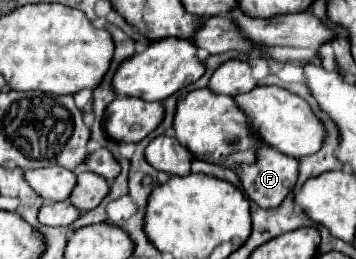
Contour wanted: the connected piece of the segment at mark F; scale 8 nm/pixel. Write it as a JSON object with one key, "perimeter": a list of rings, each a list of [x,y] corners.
{"perimeter":[[[259,144],[253,164],[235,168],[243,190],[261,208],[275,208],[283,202],[297,180],[297,160],[285,156],[267,144]]]}

